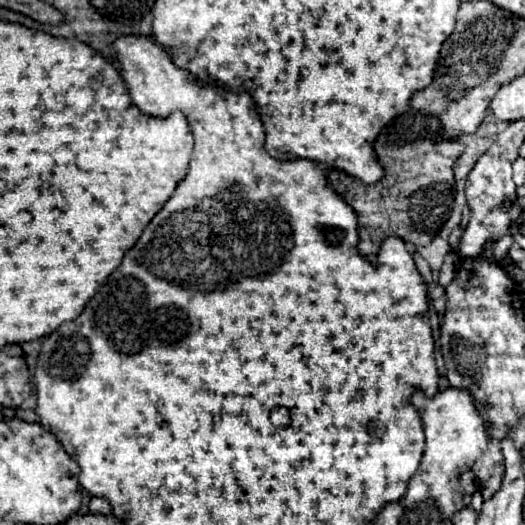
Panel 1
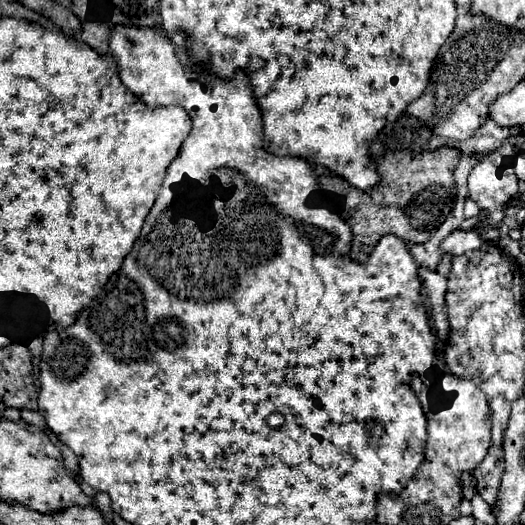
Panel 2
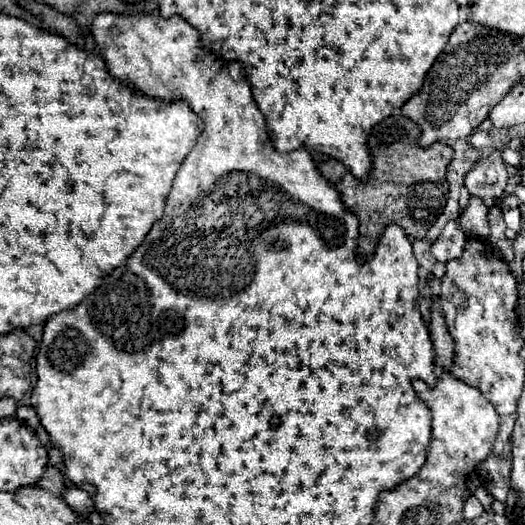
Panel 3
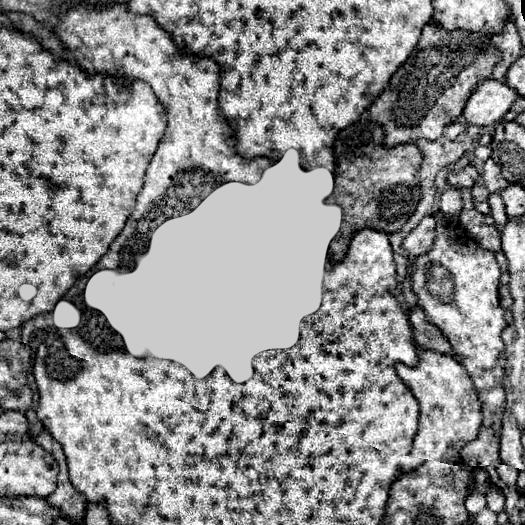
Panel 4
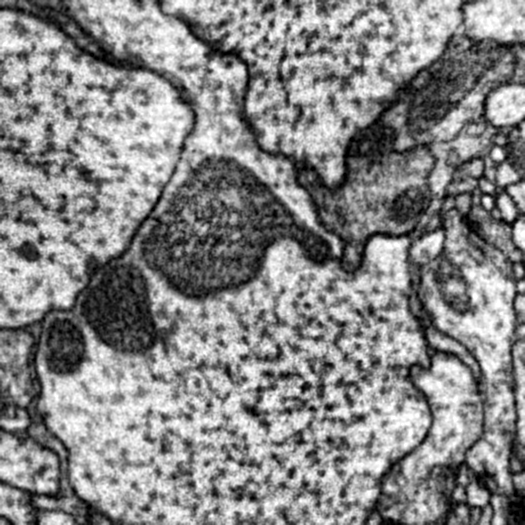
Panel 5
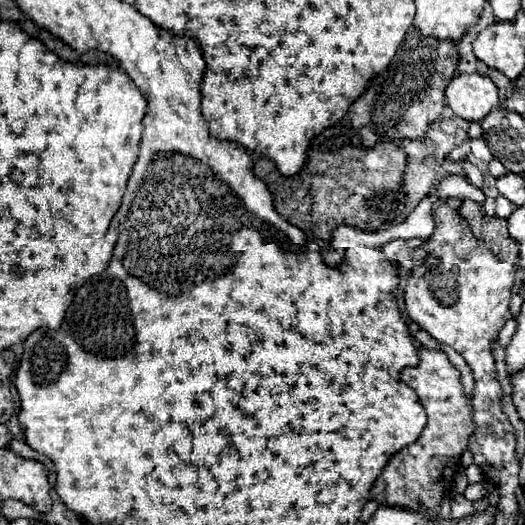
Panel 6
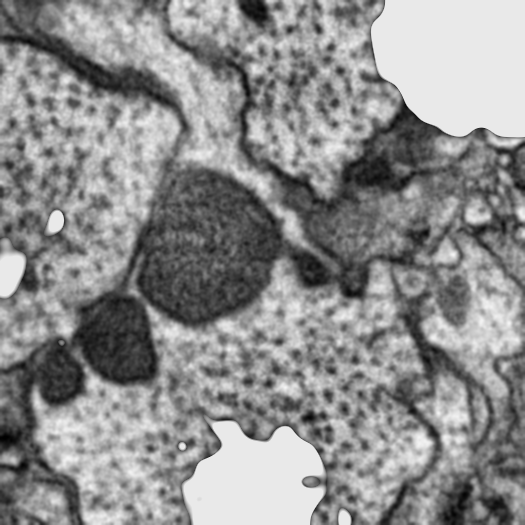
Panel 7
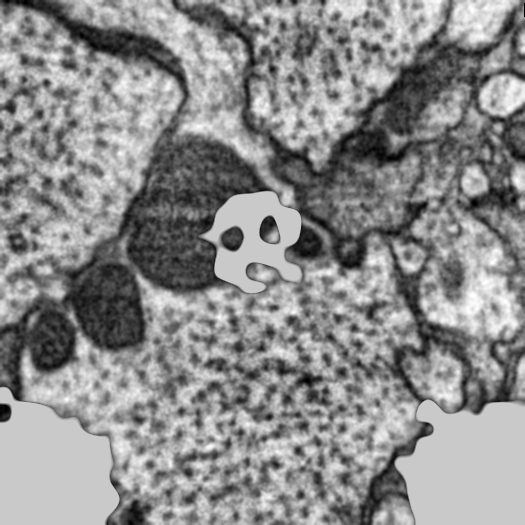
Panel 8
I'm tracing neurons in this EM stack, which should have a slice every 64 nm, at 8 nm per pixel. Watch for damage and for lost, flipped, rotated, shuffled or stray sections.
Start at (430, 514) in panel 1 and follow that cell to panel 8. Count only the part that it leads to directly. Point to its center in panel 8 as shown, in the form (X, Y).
(437, 376)

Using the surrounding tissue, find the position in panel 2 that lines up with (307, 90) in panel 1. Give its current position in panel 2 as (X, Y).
(312, 86)

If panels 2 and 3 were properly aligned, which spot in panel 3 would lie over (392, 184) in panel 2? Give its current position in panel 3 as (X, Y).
(394, 173)

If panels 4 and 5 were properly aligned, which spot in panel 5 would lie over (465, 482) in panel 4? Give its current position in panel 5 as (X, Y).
(453, 479)

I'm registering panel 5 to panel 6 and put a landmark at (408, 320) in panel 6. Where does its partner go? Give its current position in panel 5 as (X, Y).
(417, 318)

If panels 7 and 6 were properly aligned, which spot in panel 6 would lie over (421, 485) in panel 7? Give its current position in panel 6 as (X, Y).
(410, 449)

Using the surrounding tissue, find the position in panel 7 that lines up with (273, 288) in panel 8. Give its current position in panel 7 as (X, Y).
(277, 320)

